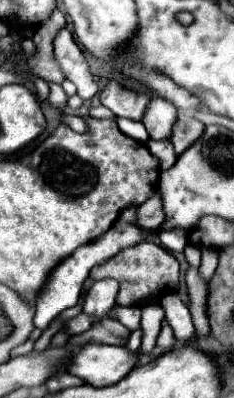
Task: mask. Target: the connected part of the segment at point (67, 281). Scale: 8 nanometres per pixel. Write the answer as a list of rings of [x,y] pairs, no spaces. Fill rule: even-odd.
[[[117,220],[113,224],[113,228],[111,228],[103,238],[99,238],[99,240],[91,242],[91,244],[85,244],[85,248],[77,248],[77,252],[73,252],[69,258],[65,258],[65,260],[51,272],[47,286],[39,292],[39,296],[37,296],[37,312],[35,312],[35,326],[41,328],[41,330],[45,330],[45,328],[51,324],[51,320],[53,320],[59,312],[63,312],[65,308],[71,308],[71,306],[77,304],[79,294],[81,294],[81,286],[83,286],[83,282],[87,280],[87,274],[89,274],[89,270],[91,270],[93,266],[103,264],[105,260],[109,260],[111,256],[115,256],[119,250],[129,248],[129,246],[141,242],[145,236],[152,234],[157,234],[157,230],[144,231],[140,230],[137,226]]]

